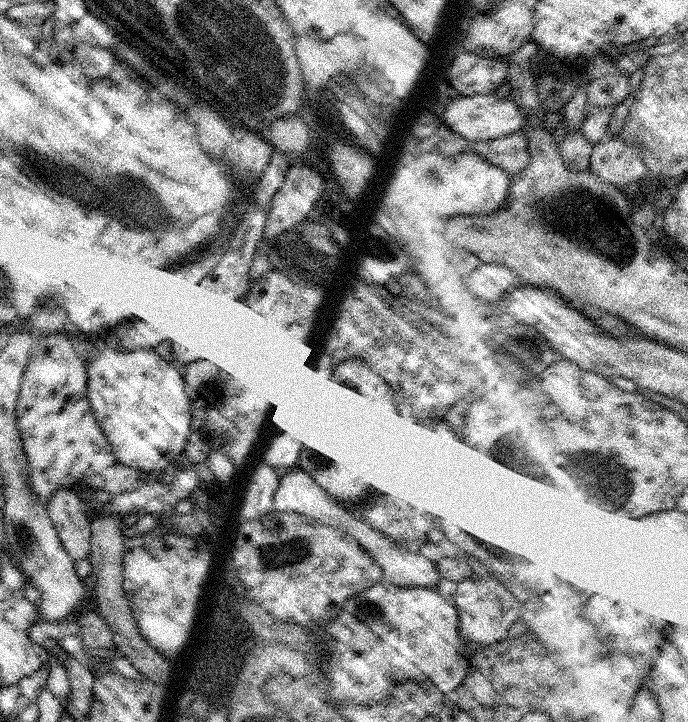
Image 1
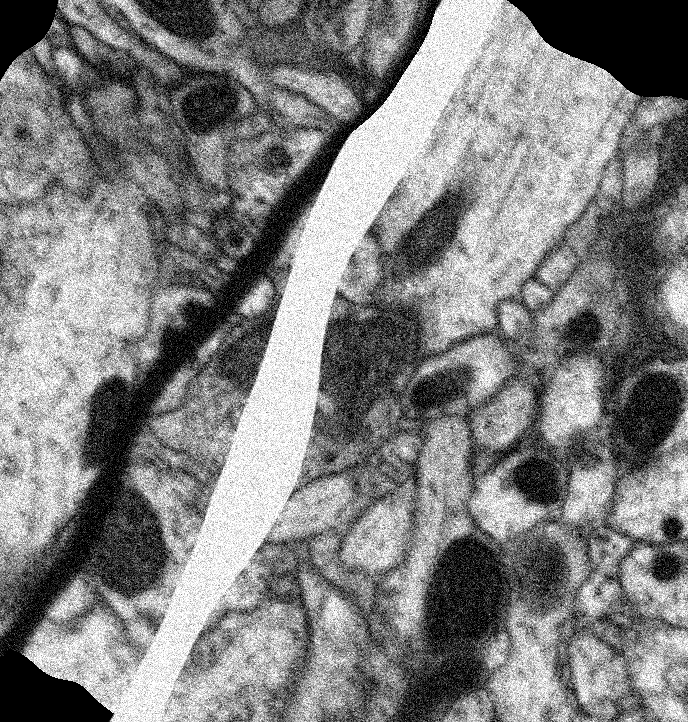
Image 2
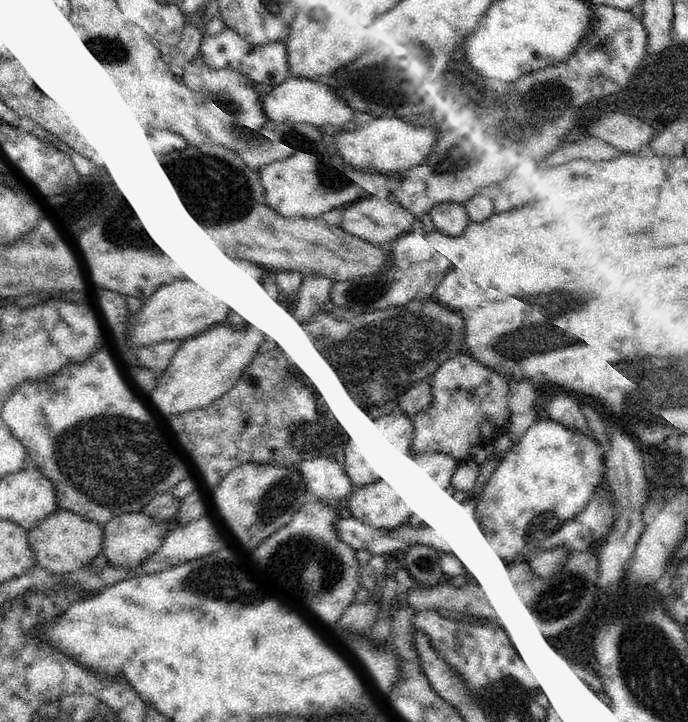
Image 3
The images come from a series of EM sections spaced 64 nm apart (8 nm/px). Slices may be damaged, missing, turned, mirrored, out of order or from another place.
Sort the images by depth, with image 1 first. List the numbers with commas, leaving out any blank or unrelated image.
1, 3, 2

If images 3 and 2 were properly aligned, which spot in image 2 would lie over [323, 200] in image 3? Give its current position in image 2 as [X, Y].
[498, 479]

